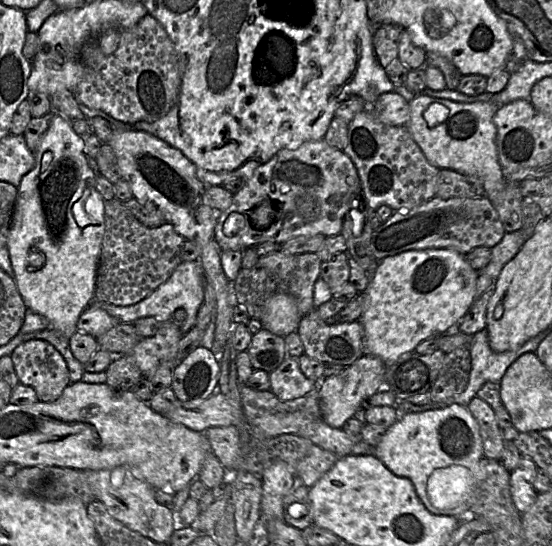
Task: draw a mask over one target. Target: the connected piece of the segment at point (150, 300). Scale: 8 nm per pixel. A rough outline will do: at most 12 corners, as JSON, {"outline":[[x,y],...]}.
{"outline":[[181,262],[167,281],[127,306],[97,303],[121,323],[144,317],[169,321],[183,308],[180,328],[195,326],[204,303],[202,267]]}

